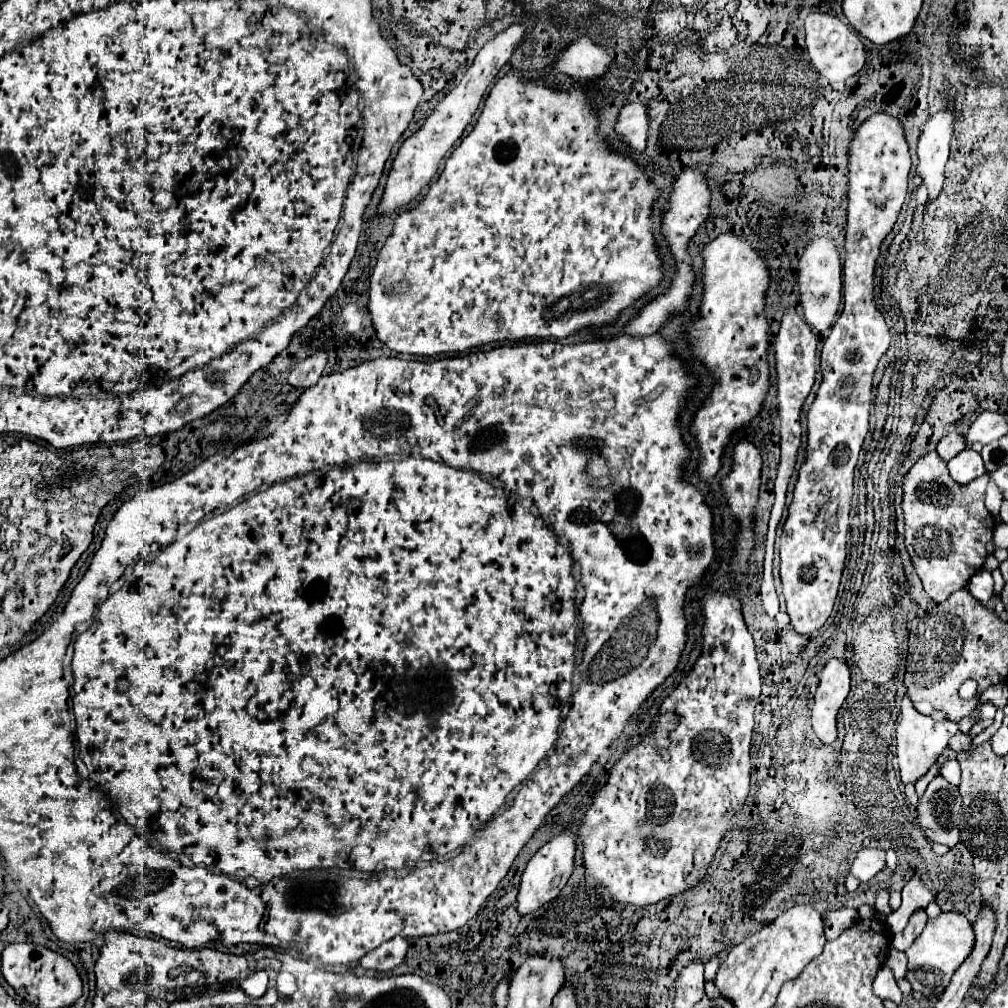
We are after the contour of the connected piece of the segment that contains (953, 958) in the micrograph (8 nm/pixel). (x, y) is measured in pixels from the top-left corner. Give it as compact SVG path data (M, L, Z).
M951 911L951 913L941 913L935 919L927 919L927 925L923 933L913 941L913 945L905 951L909 963L907 963L907 981L913 985L913 991L923 993L925 997L929 995L941 995L945 987L949 985L951 975L955 969L965 961L965 957L973 949L973 927L969 925L967 917Z

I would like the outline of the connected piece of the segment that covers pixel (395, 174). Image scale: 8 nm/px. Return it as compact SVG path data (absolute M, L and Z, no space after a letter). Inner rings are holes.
M511 25L507 27L503 33L499 33L493 41L489 41L475 57L475 61L469 65L469 69L465 71L461 83L457 87L453 87L435 107L435 111L425 119L425 123L421 125L421 129L417 129L409 139L403 141L403 145L399 147L395 159L393 159L393 167L389 171L387 177L387 185L383 189L383 197L377 205L377 215L385 217L391 213L397 213L399 209L411 205L421 191L427 187L427 183L435 177L441 159L447 155L447 151L461 139L465 127L471 123L479 101L483 99L487 87L491 85L491 81L497 77L497 73L501 71L501 67L509 61L511 53L515 51L517 43L521 41L525 29L521 25Z

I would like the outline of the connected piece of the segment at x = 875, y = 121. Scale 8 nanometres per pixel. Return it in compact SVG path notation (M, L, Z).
M879 111L857 127L849 147L849 209L845 227L845 265L843 265L843 311L831 327L829 337L821 349L821 373L823 381L815 395L811 409L807 411L807 451L805 461L799 469L797 483L793 489L793 503L789 517L783 525L781 535L781 583L791 627L797 633L813 633L823 627L829 619L839 591L842 577L849 529L849 505L853 495L853 473L859 457L859 449L867 435L869 405L871 405L871 383L875 365L889 347L889 329L883 315L877 311L873 301L873 271L879 257L879 247L885 235L893 229L901 205L907 195L907 179L911 171L911 153L905 141L905 127L899 117L887 111Z

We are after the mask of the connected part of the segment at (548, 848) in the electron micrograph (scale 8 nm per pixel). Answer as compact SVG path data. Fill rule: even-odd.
M569 831L559 833L557 837L553 837L549 843L545 843L527 863L525 873L521 877L521 885L519 885L519 895L517 895L517 913L521 917L537 911L539 907L543 907L547 901L555 899L559 895L559 891L565 887L567 879L571 877L573 871L573 857L575 857L575 839Z

